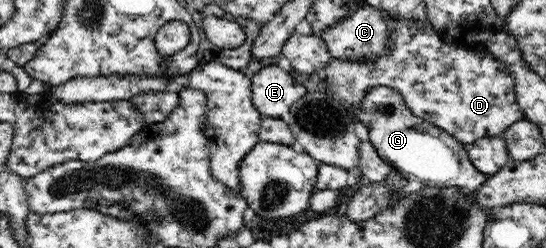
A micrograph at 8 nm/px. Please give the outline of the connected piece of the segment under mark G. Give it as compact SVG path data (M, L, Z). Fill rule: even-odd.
M386 86L367 89L359 108L354 111L356 121L368 128L369 140L377 154L403 177L414 175L424 185L432 188L444 186L460 187L465 191L477 190L488 181L490 175L480 173L463 143L439 127L432 126L425 119L416 117L407 108L405 99L396 90Z

